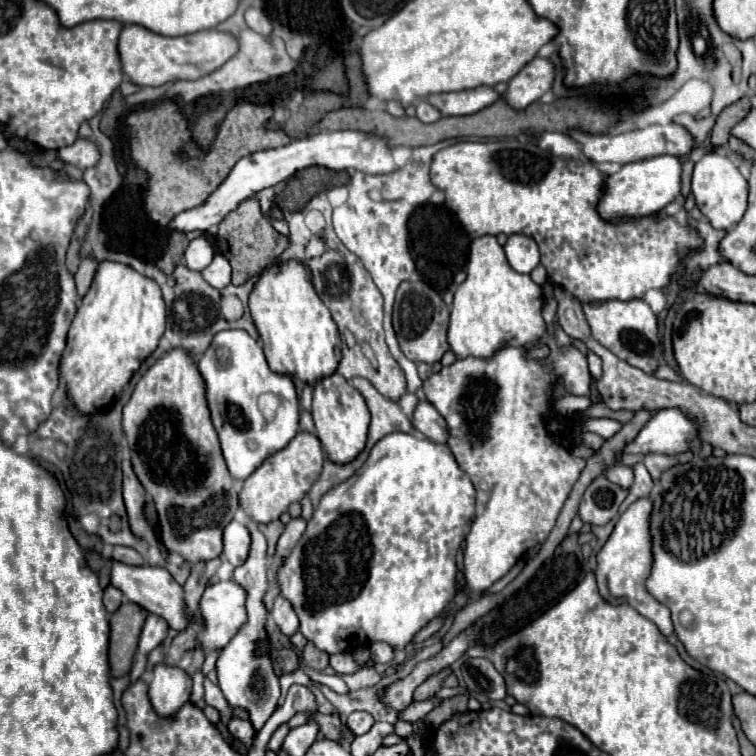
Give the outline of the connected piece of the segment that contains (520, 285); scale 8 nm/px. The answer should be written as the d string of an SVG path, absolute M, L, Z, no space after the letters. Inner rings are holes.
M480 236L472 240L466 274L466 280L454 292L448 328L448 342L456 358L490 358L498 348L528 344L536 346L530 350L530 358L548 356L548 348L538 344L538 338L546 332L542 320L542 288L530 278L530 274L518 274L508 264L504 248L498 244L496 236Z

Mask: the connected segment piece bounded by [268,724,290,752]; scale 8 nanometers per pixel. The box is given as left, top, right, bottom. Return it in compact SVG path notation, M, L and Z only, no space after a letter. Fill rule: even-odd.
M288 724L278 726L278 730L272 734L272 738L270 738L270 742L268 742L268 748L270 748L270 750L274 750L274 752L278 752L288 732L290 732L290 726L288 726Z

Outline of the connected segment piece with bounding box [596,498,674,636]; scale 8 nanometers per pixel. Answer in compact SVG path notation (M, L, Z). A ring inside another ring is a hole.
M638 498L616 522L614 532L610 534L604 548L598 552L598 566L596 566L596 580L600 594L612 602L612 604L630 604L634 606L642 616L652 620L664 636L670 636L674 632L670 610L660 604L652 594L646 590L644 582L650 576L652 570L652 550L650 550L650 498Z

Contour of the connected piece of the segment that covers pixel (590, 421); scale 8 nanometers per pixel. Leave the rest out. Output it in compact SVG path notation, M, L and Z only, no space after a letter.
M588 418L583 423L583 431L597 433L602 438L612 438L620 428L622 424L610 418Z

